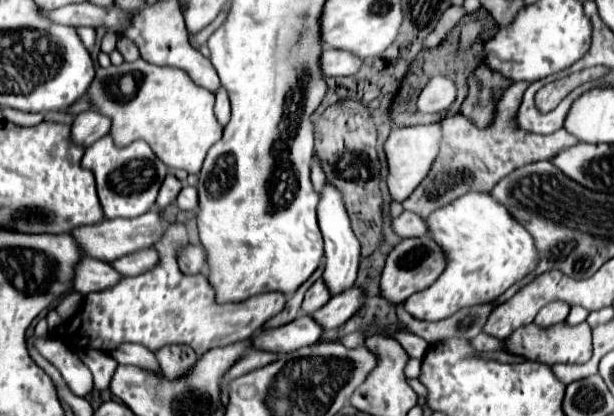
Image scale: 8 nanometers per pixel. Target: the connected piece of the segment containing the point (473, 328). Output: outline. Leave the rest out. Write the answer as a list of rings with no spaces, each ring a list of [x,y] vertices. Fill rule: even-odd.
[[[521,282],[515,284],[513,288],[509,288],[503,296],[499,296],[497,300],[493,302],[487,302],[487,304],[475,304],[475,306],[469,306],[469,308],[463,308],[459,310],[457,314],[445,318],[445,320],[439,320],[439,322],[425,322],[425,320],[417,320],[413,318],[403,304],[397,306],[397,318],[409,328],[409,332],[421,336],[423,340],[427,340],[429,344],[437,342],[437,340],[445,340],[445,338],[453,338],[453,336],[459,336],[459,338],[475,338],[477,334],[483,332],[483,326],[489,318],[489,314],[503,302],[507,302],[517,290],[521,288]]]

